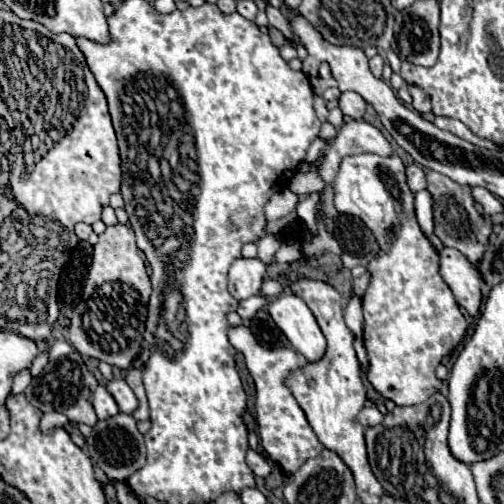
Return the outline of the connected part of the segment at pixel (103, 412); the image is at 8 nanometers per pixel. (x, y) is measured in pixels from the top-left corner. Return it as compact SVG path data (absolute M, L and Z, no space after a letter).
M99 386L99 388L95 390L95 394L93 394L93 408L95 408L99 420L111 418L111 416L115 416L115 414L119 412L113 396L111 396L103 386Z

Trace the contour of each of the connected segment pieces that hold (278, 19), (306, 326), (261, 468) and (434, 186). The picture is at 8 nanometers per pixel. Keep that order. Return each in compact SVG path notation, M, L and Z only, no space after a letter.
M267 6L265 10L267 10L269 24L271 24L271 26L275 26L279 32L283 32L285 40L289 40L289 42L291 42L291 40L293 40L293 30L291 30L291 24L289 24L287 16L285 16L281 10L275 10L275 8L271 8L271 6Z
M283 294L281 298L271 300L269 316L289 338L293 348L303 354L309 362L315 362L323 356L323 350L327 348L325 338L309 306L299 296Z
M247 450L247 464L249 468L253 470L255 476L261 476L261 478L267 478L271 474L271 466L267 462L267 458L259 452L253 452L253 450Z
M427 170L427 190L433 198L433 220L439 240L449 248L459 250L471 264L477 264L485 252L485 246L489 244L489 236L493 234L493 222L489 216L477 212L471 188L459 186L457 182L451 182L451 178L439 172Z

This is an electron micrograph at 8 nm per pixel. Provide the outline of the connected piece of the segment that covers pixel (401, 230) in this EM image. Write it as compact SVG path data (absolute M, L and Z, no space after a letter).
M367 152L345 156L333 180L333 196L335 206L339 206L341 214L359 216L365 222L381 251L379 258L371 260L367 266L373 280L363 294L363 340L369 354L367 380L381 396L393 400L397 406L413 406L425 402L433 392L441 388L441 382L435 378L435 368L441 364L441 358L463 340L467 322L449 286L439 276L439 254L415 222L413 194L407 190L405 184L405 166L399 156L383 158Z

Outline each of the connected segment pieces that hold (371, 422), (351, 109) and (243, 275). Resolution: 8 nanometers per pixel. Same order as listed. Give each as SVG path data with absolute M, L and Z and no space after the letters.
M367 406L367 408L363 408L363 410L359 412L357 420L359 420L359 424L363 424L363 426L377 426L379 422L383 422L383 414L381 414L375 406Z
M343 92L339 96L339 108L345 116L349 116L353 120L361 120L365 114L367 102L357 92Z
M237 258L229 268L231 294L235 294L237 300L259 294L267 268L269 264L261 262L259 258Z

